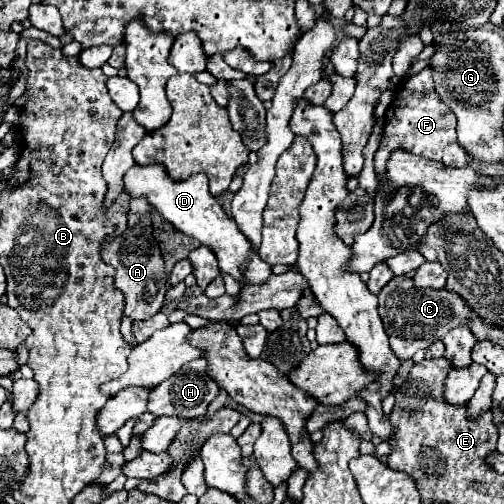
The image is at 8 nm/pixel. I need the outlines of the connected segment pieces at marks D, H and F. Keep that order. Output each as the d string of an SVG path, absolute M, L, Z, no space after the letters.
M134 163L130 167L130 171L126 171L122 181L124 181L126 193L130 193L136 199L144 197L158 211L158 215L164 221L168 221L178 233L192 237L192 239L200 241L200 245L214 251L220 271L232 275L238 283L244 283L244 281L264 283L272 275L270 265L258 257L258 253L252 249L252 243L248 243L248 239L238 231L236 223L224 213L224 209L220 207L216 197L210 195L206 175L198 173L184 181L174 181L174 179L170 179L170 175L166 173L166 169L160 163L148 165L148 167Z
M200 357L200 359L194 359L190 363L186 363L182 369L178 369L170 379L162 381L158 385L158 389L154 389L150 395L148 395L148 411L156 417L184 417L184 419L190 419L190 417L198 417L198 415L204 415L208 405L218 397L220 393L220 387L208 377L206 373L206 361Z
M428 67L414 77L402 79L394 89L394 101L386 111L382 141L374 157L378 179L382 179L382 167L386 167L386 159L390 151L394 151L394 147L402 147L414 155L428 157L446 167L468 167L468 155L466 151L462 151L462 147L458 147L456 119L454 115L450 115L450 109L438 99L434 91L432 71Z

